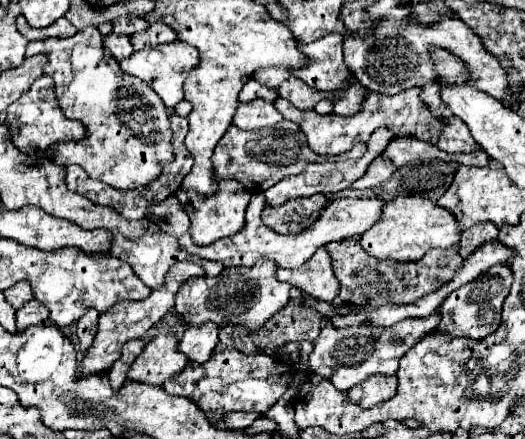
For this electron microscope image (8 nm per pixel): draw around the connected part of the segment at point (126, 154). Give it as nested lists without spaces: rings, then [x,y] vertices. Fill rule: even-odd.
[[[88,26],[72,38],[34,40],[28,44],[26,56],[34,54],[46,54],[50,58],[44,72],[54,80],[54,92],[62,114],[80,120],[88,132],[88,140],[84,142],[52,146],[54,154],[46,150],[46,158],[60,166],[78,164],[90,178],[98,178],[120,190],[140,188],[156,180],[162,168],[174,158],[168,108],[144,80],[120,70],[118,60],[112,60],[104,50],[98,28]],[[68,90],[70,98],[62,98]]]

